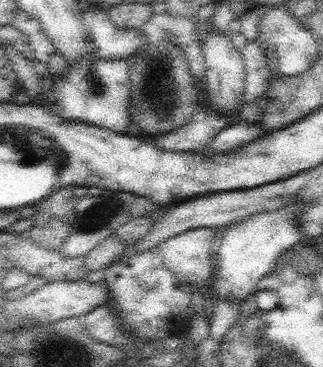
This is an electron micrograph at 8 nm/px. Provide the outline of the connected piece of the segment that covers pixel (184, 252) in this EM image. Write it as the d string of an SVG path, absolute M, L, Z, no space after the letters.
M193 227L181 235L175 235L167 241L163 241L159 245L159 249L161 249L161 257L163 257L165 267L173 275L177 275L179 281L183 281L187 285L211 281L215 275L215 267L217 267L215 265L215 251L211 251L211 243L213 243L215 235L217 235L217 229L213 229L213 227Z

